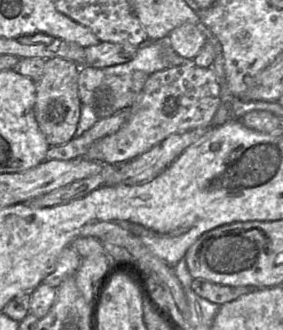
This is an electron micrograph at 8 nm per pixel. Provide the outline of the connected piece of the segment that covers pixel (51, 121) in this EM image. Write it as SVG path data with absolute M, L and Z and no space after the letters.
M61 57L45 59L41 78L35 82L36 101L34 113L41 132L50 146L66 144L74 138L81 113L78 94L80 65Z

